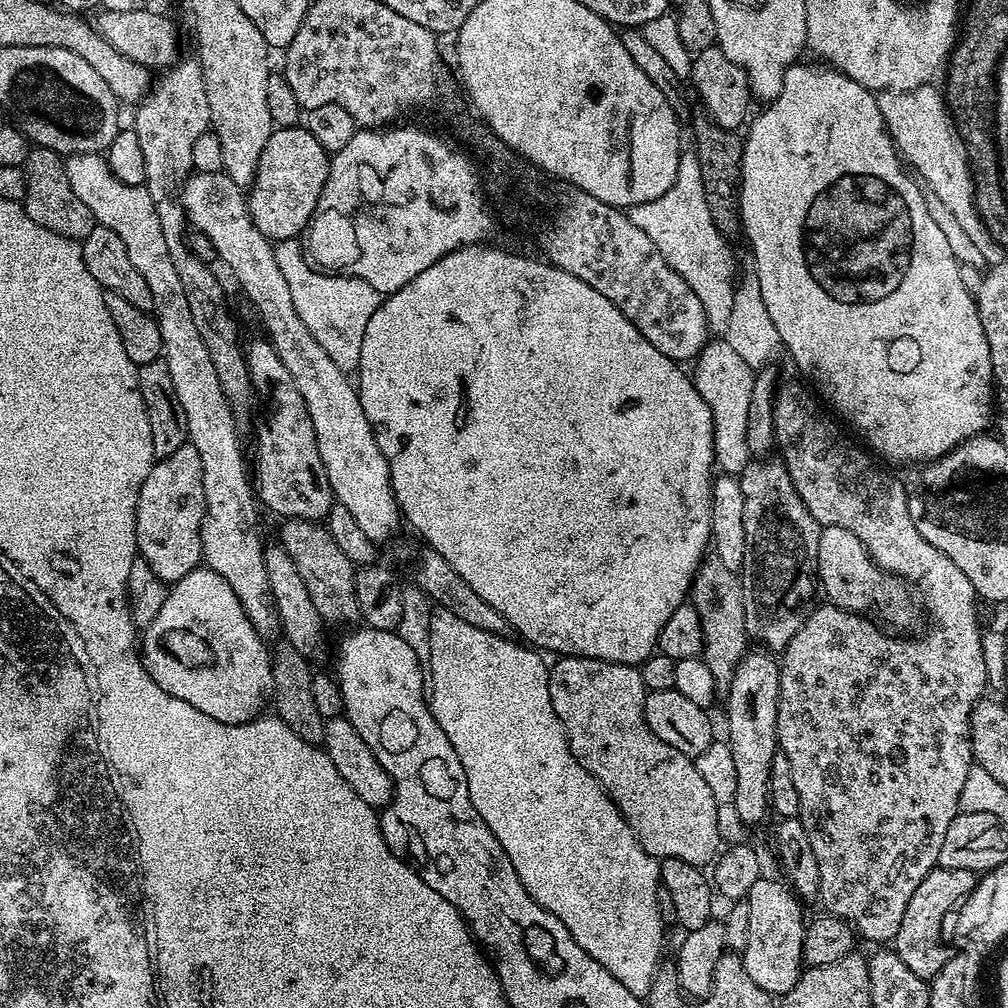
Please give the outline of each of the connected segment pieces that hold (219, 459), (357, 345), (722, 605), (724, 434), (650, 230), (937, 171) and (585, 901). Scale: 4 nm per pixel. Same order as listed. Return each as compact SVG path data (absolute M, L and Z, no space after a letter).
M73 152L65 159L64 169L74 195L86 205L86 210L90 210L93 221L114 230L114 234L122 238L134 270L138 270L138 274L146 278L146 286L150 286L150 295L154 298L152 312L162 334L162 359L170 366L170 379L174 381L182 414L186 414L188 443L198 450L198 458L202 458L204 521L200 537L203 563L230 582L230 590L238 594L238 602L242 602L256 633L271 638L277 635L278 621L272 597L268 594L264 561L266 544L260 541L260 528L256 525L261 509L250 479L250 464L244 461L240 436L236 433L237 417L232 415L232 408L218 382L214 362L210 362L210 350L206 350L206 342L202 342L202 334L198 334L190 302L186 302L186 290L182 290L182 278L178 278L174 262L170 262L170 250L166 250L154 202L144 184L126 186L126 182L118 182L107 159L99 152Z
M317 270L314 275L308 276L308 292L304 292L304 296L295 296L294 310L298 310L298 318L306 322L310 334L318 338L322 350L334 358L341 370L352 374L360 367L362 334L366 334L366 322L370 322L381 299L381 293L376 292L370 282Z
M715 558L705 559L692 579L690 603L698 610L698 618L702 618L702 658L710 668L710 674L714 674L717 685L727 686L734 678L738 662L750 648L739 575L726 570L726 566Z
M714 338L705 343L693 367L693 384L711 408L712 437L715 440L713 463L723 473L738 476L752 458L746 446L746 429L747 411L756 385L755 369L744 362L725 338Z
M681 151L678 174L670 190L666 190L660 198L654 198L652 202L642 202L638 206L627 209L627 214L630 222L634 222L634 226L638 226L638 230L644 231L650 238L650 242L658 246L662 258L666 258L670 267L678 274L682 274L686 286L690 286L690 290L698 294L698 302L702 302L702 310L706 310L706 322L709 329L716 334L723 333L734 305L738 267L736 268L736 260L732 257L732 248L728 245L731 244L729 237L721 234L718 226L714 226L714 218L710 218L706 190L702 190L702 166L698 166L695 151Z
M925 86L909 92L885 90L876 96L876 101L897 152L911 165L914 172L916 167L915 175L944 205L950 206L951 213L957 216L959 225L963 226L968 218L976 222L980 217L977 209L974 210L974 216L968 216L968 188L972 184L972 173L968 170L968 155L956 125L952 123L945 97L941 93L939 96L934 89Z
M443 610L433 611L430 618L430 674L427 677L430 681L432 716L438 722L438 726L442 726L442 734L450 738L450 746L454 746L454 754L458 754L458 762L462 762L462 770L466 770L466 786L470 790L470 802L474 802L474 810L482 814L482 822L490 826L494 838L498 838L498 846L506 850L506 858L510 858L510 866L518 870L518 878L526 894L530 894L530 898L534 898L534 902L538 902L542 910L554 914L554 918L558 918L558 922L562 922L562 926L570 930L574 942L578 942L578 946L582 946L582 950L586 950L586 954L590 954L594 962L610 970L610 974L614 974L614 978L618 978L618 982L622 982L622 986L626 986L630 994L641 998L647 997L656 973L661 967L660 947L664 944L664 933L666 933L664 923L659 920L657 901L657 891L661 884L660 861L646 854L646 850L642 850L634 830L630 830L626 818L622 818L618 806L608 797L608 791L574 758L562 722L558 714L554 714L554 702L550 702L549 665L544 664L545 657L527 643L508 639L507 635L496 636L493 632L478 630L478 626L470 626L470 622L462 622L458 614L450 614Z

